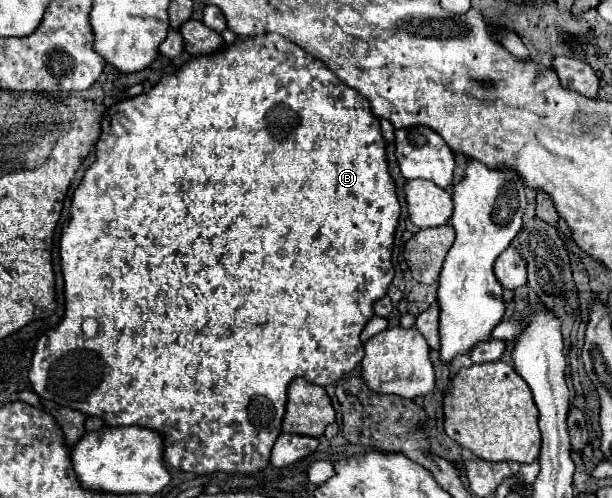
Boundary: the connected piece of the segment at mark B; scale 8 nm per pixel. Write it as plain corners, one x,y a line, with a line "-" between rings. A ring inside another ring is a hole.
264,34
264,36
254,36
254,38
238,38
234,44
224,46
220,52
210,54
210,56
200,56
188,60
178,72
172,76
164,76
150,92
140,94
136,98
126,98
122,102
116,102
110,106
104,114
102,120
102,136
96,142
96,162
86,170
82,182
74,190
72,196
72,206
70,206
70,218
62,226
62,236
60,236
60,258
62,258
62,274
64,274
64,296
66,296
66,310
64,318
60,324
52,330
46,332
38,338
36,348
34,348
34,358
30,366
30,382
34,392
44,398
52,400
60,406
78,410
88,416
98,416
104,420
106,426
118,428
118,426
140,426
140,428
150,428
158,432
164,440
164,460
184,472
194,472
194,474
212,474
212,472
228,472
228,474
252,474
260,472
270,464
270,452
276,442
276,438
282,434
282,416
284,416
284,406
287,403
288,384
294,378
304,378
308,382
328,386
348,372
354,370
354,366
362,360
364,356
364,344
360,342
360,332
364,330
366,322
374,316
372,302
382,298
388,290
388,284
394,278
394,268
390,262
392,256
392,244
394,244
394,232
398,226
398,216
400,216
400,204
396,198
396,188
394,180
388,174
388,164
386,164
386,150
384,150
384,140
380,132
380,122
372,114
368,100
358,94
356,90
344,86
328,68
320,66
318,60
304,52
302,48
290,42
288,38
280,34
-
86,318
94,318
98,322
98,332
94,338
84,338
82,334
82,322

